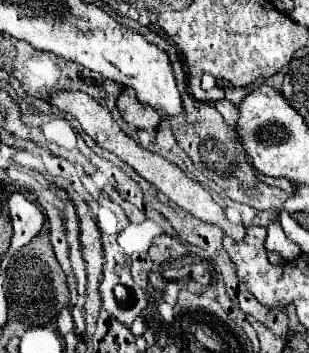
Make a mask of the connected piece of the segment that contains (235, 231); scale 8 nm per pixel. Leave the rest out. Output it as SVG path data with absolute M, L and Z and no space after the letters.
M54 90L50 96L48 96L48 104L62 110L62 112L68 112L72 114L80 126L84 128L84 132L104 150L116 154L122 162L126 162L132 170L136 170L138 176L142 176L146 182L154 184L166 198L170 198L174 204L178 204L180 208L188 210L192 216L204 220L204 222L210 222L210 224L216 224L224 230L226 236L230 236L232 240L242 240L246 236L246 228L244 224L230 224L224 210L214 202L214 198L210 196L210 192L206 192L200 184L192 182L176 164L168 162L166 158L158 156L158 154L152 154L148 150L144 150L138 142L134 142L132 138L128 138L120 126L112 120L112 114L100 106L94 98L90 98L86 92L74 92L74 90Z

